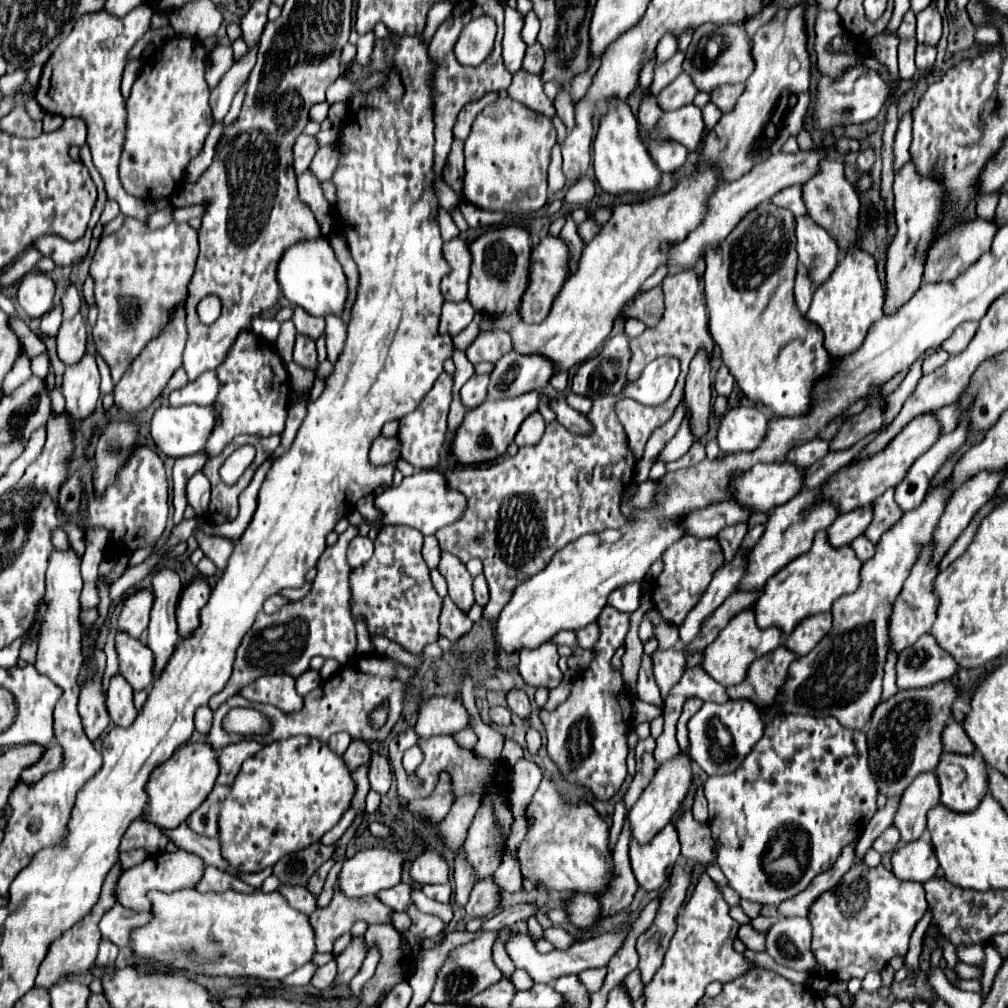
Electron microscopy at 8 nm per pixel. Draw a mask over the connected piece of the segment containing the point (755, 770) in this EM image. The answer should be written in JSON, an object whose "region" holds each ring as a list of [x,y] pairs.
{"region":[[[777,715],[769,719],[761,741],[753,745],[753,751],[733,773],[721,775],[721,777],[709,777],[705,781],[705,797],[709,801],[709,827],[713,831],[717,861],[729,881],[729,887],[733,887],[741,899],[755,901],[761,905],[779,905],[795,897],[813,881],[813,877],[817,877],[823,871],[829,871],[835,859],[839,857],[841,849],[861,835],[861,831],[877,811],[877,795],[879,795],[877,781],[873,781],[873,773],[869,773],[869,747],[867,747],[865,733],[855,729],[845,729],[835,717],[821,719],[821,717],[809,717],[809,715]]]}

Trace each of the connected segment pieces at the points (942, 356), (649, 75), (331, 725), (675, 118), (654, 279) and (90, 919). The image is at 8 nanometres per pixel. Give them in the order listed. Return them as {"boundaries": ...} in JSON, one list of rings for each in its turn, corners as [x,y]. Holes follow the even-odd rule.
{"boundaries":[[[[937,347],[937,351],[925,359],[925,363],[923,363],[923,375],[935,371],[935,369],[941,367],[947,359],[949,359],[949,353],[947,353],[943,347]]],[[[649,61],[649,63],[641,69],[641,75],[639,75],[639,87],[641,87],[643,91],[647,91],[649,85],[651,85],[651,81],[653,81],[653,61]]],[[[371,653],[371,655],[355,655],[351,657],[349,663],[345,663],[345,667],[339,667],[331,679],[327,679],[323,685],[319,685],[317,689],[313,689],[313,693],[309,693],[305,697],[305,705],[301,711],[297,713],[283,713],[281,709],[273,707],[273,705],[265,705],[265,703],[251,703],[251,701],[245,701],[245,697],[229,697],[229,701],[225,701],[217,711],[215,711],[215,719],[213,719],[213,727],[207,735],[207,741],[209,745],[219,751],[221,747],[229,745],[229,743],[235,743],[241,739],[241,735],[229,735],[223,731],[221,727],[221,721],[223,717],[227,715],[229,709],[233,707],[253,707],[253,709],[259,709],[263,711],[265,715],[271,717],[273,721],[273,731],[269,735],[255,735],[255,741],[267,745],[271,741],[281,741],[285,737],[293,737],[293,735],[309,735],[309,737],[315,737],[315,739],[321,739],[321,741],[327,741],[333,733],[339,733],[339,731],[345,731],[351,735],[351,739],[359,739],[359,741],[385,741],[387,735],[393,731],[395,723],[399,721],[401,717],[401,711],[403,711],[403,703],[405,703],[405,695],[411,687],[411,683],[405,683],[397,677],[397,667],[401,663],[397,659],[391,659],[387,655],[377,655],[377,653]],[[383,701],[389,701],[389,719],[387,719],[387,725],[381,729],[381,731],[373,731],[371,725],[369,725],[369,715],[373,709],[377,709]]],[[[685,105],[677,111],[663,113],[655,129],[651,129],[645,137],[649,137],[649,141],[677,141],[685,145],[687,151],[697,151],[703,139],[703,129],[701,109]]],[[[662,266],[643,283],[643,285],[640,287],[635,296],[657,285],[660,285],[663,279],[666,277],[667,272],[668,272],[667,268],[665,266]]],[[[117,863],[113,867],[113,871],[109,873],[109,877],[105,879],[103,883],[103,889],[101,889],[101,895],[99,895],[99,901],[93,905],[93,909],[79,921],[75,923],[69,931],[65,931],[59,939],[55,939],[47,951],[47,957],[43,959],[41,963],[41,969],[39,969],[39,975],[37,975],[37,981],[35,981],[35,987],[41,987],[41,989],[51,989],[53,985],[57,985],[57,981],[65,975],[77,975],[77,973],[83,973],[87,971],[95,957],[97,957],[97,949],[99,949],[99,941],[101,941],[101,935],[99,935],[99,919],[103,917],[103,913],[113,907],[113,903],[117,903],[115,899],[115,885],[117,885],[117,879],[121,875],[121,865]]]]}

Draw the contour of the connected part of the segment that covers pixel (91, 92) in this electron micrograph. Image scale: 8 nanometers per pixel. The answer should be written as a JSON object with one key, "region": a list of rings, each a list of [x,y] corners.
{"region":[[[147,5],[135,7],[125,17],[115,17],[107,11],[83,15],[73,27],[71,35],[55,49],[55,53],[45,63],[39,85],[43,83],[43,79],[47,79],[47,93],[43,93],[43,85],[41,89],[37,89],[37,101],[47,113],[59,113],[64,118],[81,117],[87,123],[87,145],[91,147],[95,167],[101,173],[101,179],[105,181],[107,197],[119,203],[123,215],[137,217],[139,221],[147,221],[147,217],[155,209],[145,209],[143,201],[125,193],[119,181],[117,163],[121,157],[121,145],[125,141],[127,121],[125,97],[121,95],[121,79],[123,69],[127,65],[127,53],[149,29],[151,15],[153,11]]]}

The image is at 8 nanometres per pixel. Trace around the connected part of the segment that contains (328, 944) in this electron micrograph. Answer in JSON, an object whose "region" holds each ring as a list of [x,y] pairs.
{"region":[[[337,891],[327,909],[315,909],[309,915],[309,925],[313,925],[315,931],[317,953],[331,953],[333,941],[347,933],[355,921],[365,919],[367,923],[389,923],[389,913],[391,909],[377,897],[347,899]]]}

